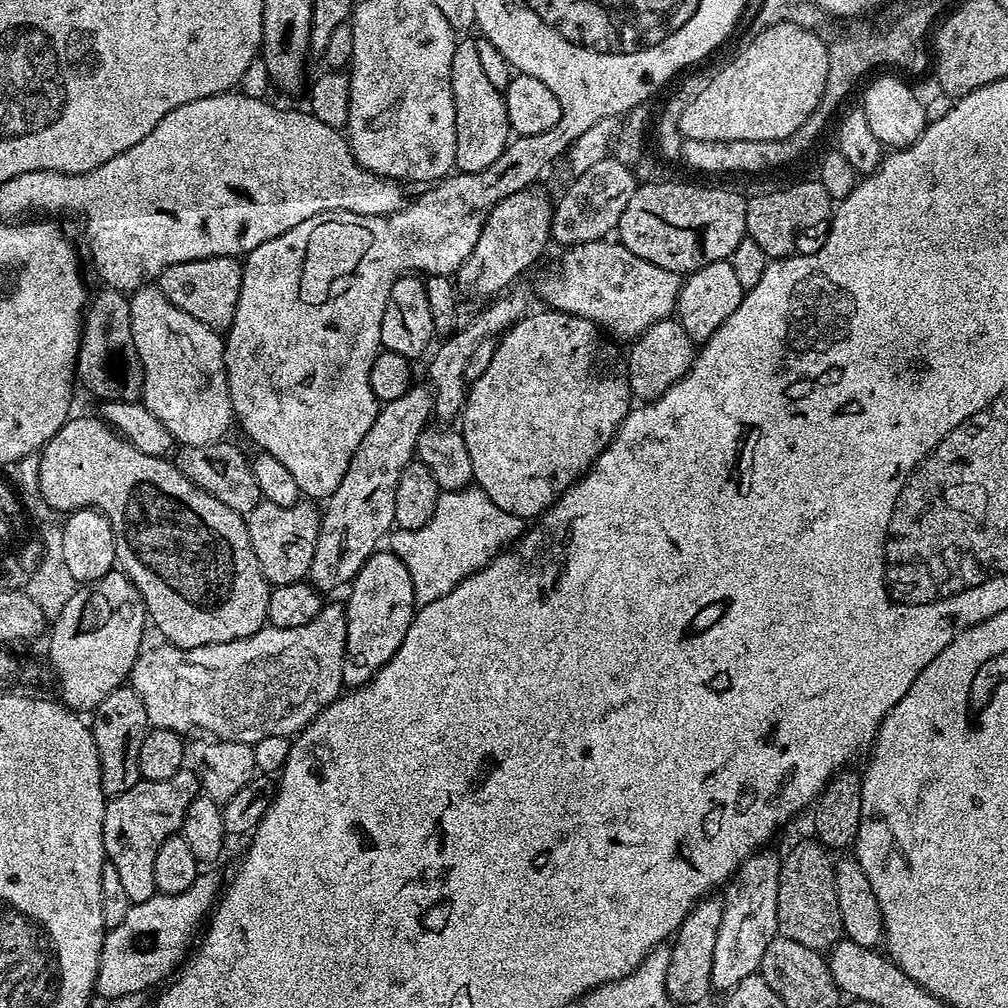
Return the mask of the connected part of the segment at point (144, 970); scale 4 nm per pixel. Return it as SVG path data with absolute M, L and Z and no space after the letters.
M204 870L189 888L178 894L157 892L155 896L146 898L146 902L130 904L126 918L104 933L104 945L96 971L95 995L104 996L105 1001L117 1000L126 994L147 993L148 988L154 987L159 980L167 981L183 965L194 937L201 931L221 891L222 880L220 884L212 870Z

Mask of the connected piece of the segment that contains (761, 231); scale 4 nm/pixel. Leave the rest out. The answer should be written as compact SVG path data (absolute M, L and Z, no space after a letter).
M816 178L792 184L781 192L760 192L756 197L751 197L746 206L746 236L758 242L769 258L790 256L797 251L796 235L803 228L812 228L820 223L823 225L833 211L834 201Z

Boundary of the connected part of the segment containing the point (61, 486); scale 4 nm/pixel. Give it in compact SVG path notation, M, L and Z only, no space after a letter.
M73 415L46 442L38 453L40 465L38 466L38 476L36 488L40 496L56 512L67 514L76 512L80 508L96 508L104 514L114 530L114 542L116 543L116 563L119 571L130 578L130 582L138 590L138 594L144 603L144 611L147 619L156 623L158 631L164 635L163 639L176 648L193 648L194 646L210 646L218 642L230 642L234 638L246 638L254 634L259 628L265 627L268 619L268 594L270 585L267 578L262 574L258 566L258 558L254 558L254 546L250 546L250 534L248 533L248 521L240 516L230 506L222 506L218 498L206 494L182 470L178 470L171 459L162 456L151 456L142 454L138 446L134 446L125 436L115 432L110 425L105 424L99 415L96 416L76 416Z

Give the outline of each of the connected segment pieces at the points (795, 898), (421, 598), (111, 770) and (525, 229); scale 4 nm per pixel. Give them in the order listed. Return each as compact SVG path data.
M800 840L783 853L778 878L778 933L810 946L810 950L827 953L844 936L842 914L838 910L838 890L834 890L836 870L829 849L819 840Z
M475 486L441 492L438 506L426 526L418 530L396 528L386 537L387 551L393 552L410 570L417 605L429 604L454 590L470 574L480 572L498 553L511 549L526 531L526 520L502 510Z
M130 686L115 688L110 694L106 694L106 698L102 698L100 705L91 713L90 727L94 746L98 746L100 785L105 797L111 798L130 790L130 786L134 786L142 778L138 770L138 749L150 727L142 698L138 698L138 694Z
M540 186L524 188L518 194L510 194L510 198L502 198L502 202L498 202L498 206L494 206L494 210L490 210L490 214L486 218L486 226L482 226L482 234L478 234L478 242L475 243L474 250L470 254L470 258L466 258L466 262L462 262L462 266L458 271L456 271L456 275L454 277L456 288L459 289L461 293L469 292L469 294L472 296L488 296L484 298L492 298L497 294L503 293L505 290L511 289L513 285L515 285L512 283L514 283L515 280L518 279L519 276L522 275L523 272L526 271L527 268L530 267L531 264L534 263L535 260L547 250L548 244L550 245L550 241L552 240L553 209L553 201L551 199L548 201L547 194L540 189Z

